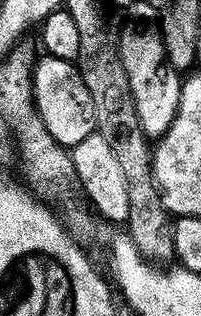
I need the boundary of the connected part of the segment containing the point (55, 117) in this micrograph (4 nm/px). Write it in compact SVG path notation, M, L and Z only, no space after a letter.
M43 55L34 66L34 109L40 114L48 134L67 150L73 148L94 131L92 98L88 98L88 86L78 72L77 63Z

